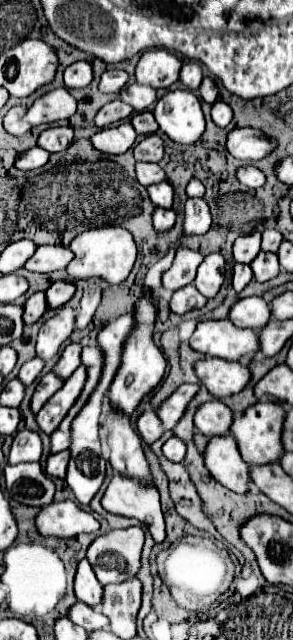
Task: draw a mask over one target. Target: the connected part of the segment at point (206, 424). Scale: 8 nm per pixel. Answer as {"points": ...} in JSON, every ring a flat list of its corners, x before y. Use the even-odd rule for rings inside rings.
{"points":[[214,399,210,403,204,403,196,415,194,415,194,425,208,437,216,435,228,435,230,433,230,423,234,421,232,411,228,405,224,405,220,399]]}

